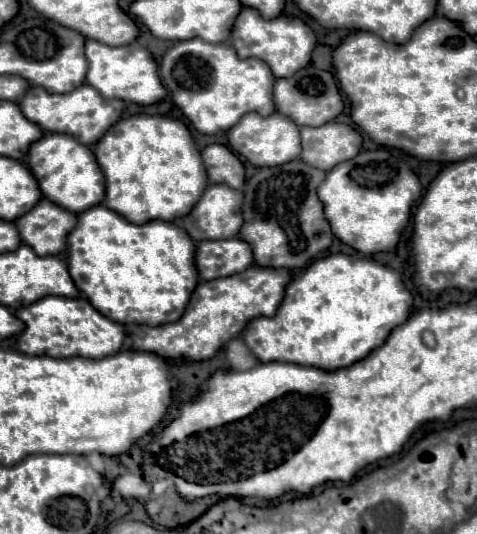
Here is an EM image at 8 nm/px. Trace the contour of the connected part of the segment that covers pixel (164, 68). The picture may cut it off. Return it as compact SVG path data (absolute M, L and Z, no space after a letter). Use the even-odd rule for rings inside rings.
M199 37L189 41L177 41L163 57L159 75L163 85L173 97L173 103L195 125L199 133L215 135L229 131L237 121L251 111L267 117L275 111L273 83L275 77L261 59L239 59L237 51L229 43L213 45Z

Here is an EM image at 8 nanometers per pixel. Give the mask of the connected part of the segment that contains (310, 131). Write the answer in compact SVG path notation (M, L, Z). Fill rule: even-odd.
M325 123L321 127L301 127L303 153L301 159L319 169L333 169L341 161L353 159L363 145L357 129L345 123Z

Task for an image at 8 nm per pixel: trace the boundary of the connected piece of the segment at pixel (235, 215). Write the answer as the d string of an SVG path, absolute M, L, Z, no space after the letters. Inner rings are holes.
M209 185L181 225L197 243L235 237L243 225L241 201L243 191L229 189L229 185Z

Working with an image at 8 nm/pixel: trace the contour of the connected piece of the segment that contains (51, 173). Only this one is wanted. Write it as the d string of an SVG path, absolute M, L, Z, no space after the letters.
M47 133L37 141L29 153L29 167L39 181L43 195L71 213L83 213L85 209L99 205L105 197L105 177L93 149L65 133Z

